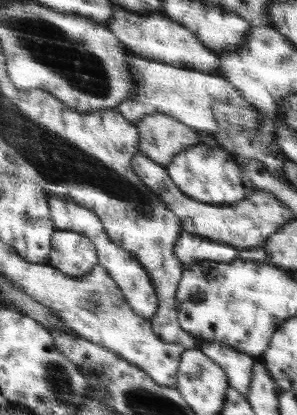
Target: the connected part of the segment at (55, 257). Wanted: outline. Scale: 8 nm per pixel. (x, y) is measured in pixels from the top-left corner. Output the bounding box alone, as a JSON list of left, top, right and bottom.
[47,230,99,277]

